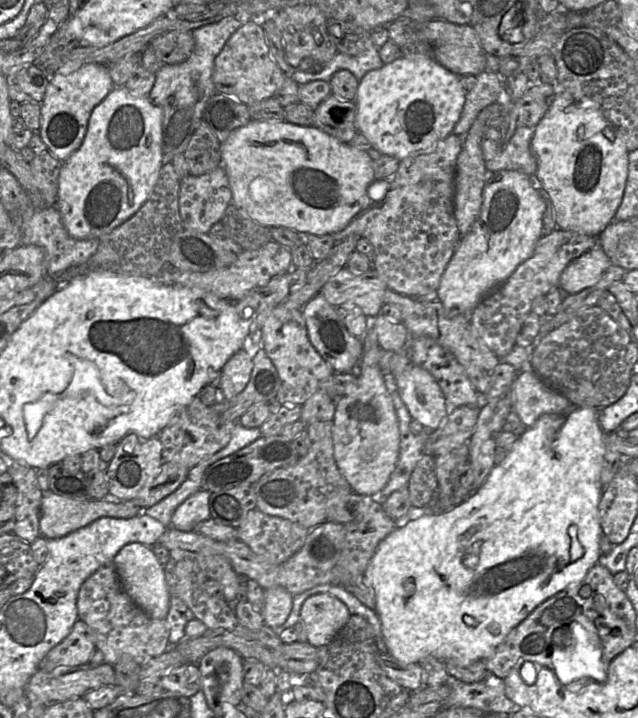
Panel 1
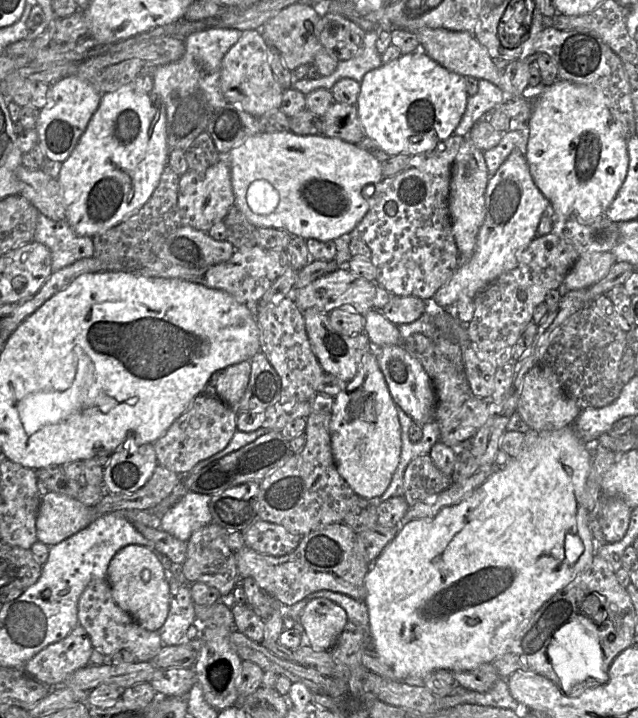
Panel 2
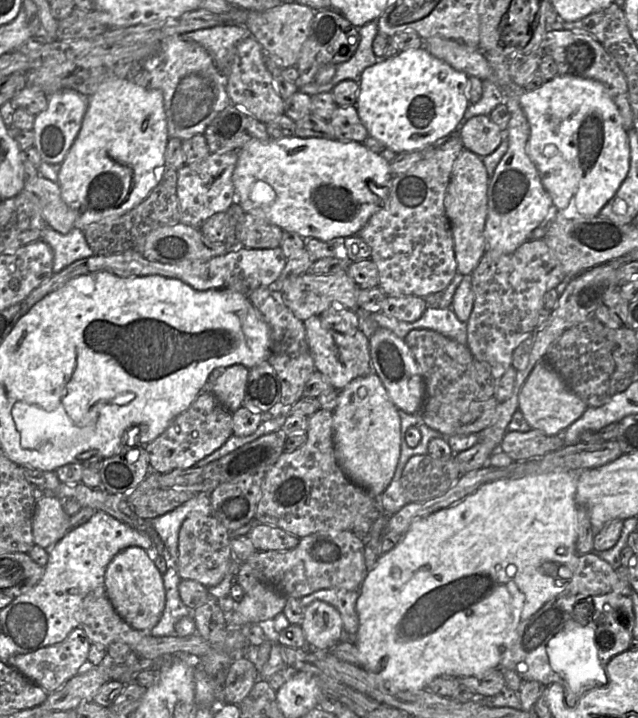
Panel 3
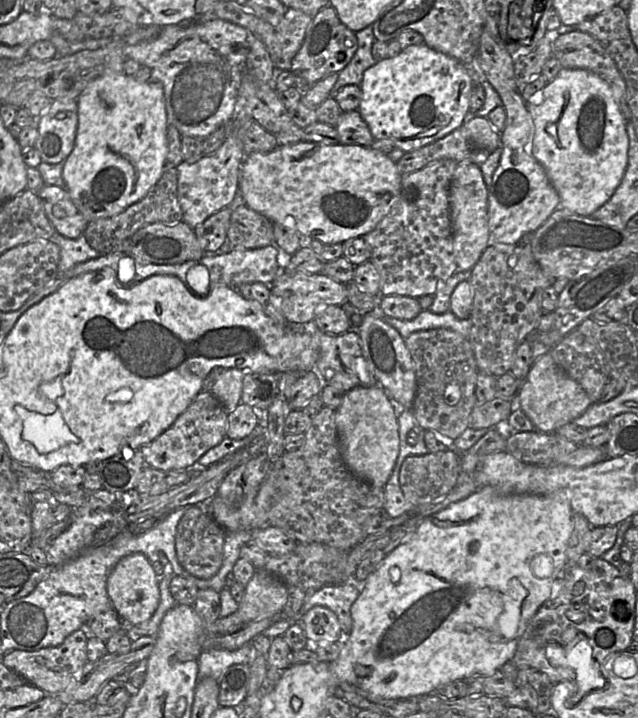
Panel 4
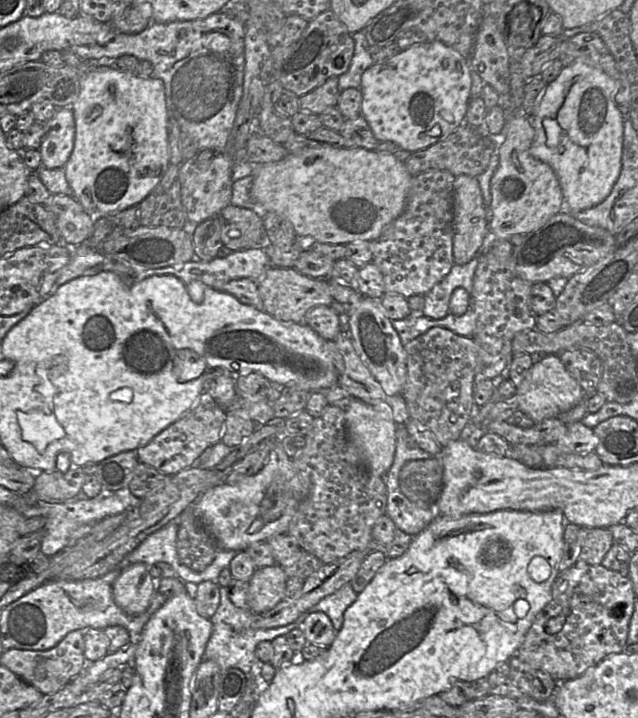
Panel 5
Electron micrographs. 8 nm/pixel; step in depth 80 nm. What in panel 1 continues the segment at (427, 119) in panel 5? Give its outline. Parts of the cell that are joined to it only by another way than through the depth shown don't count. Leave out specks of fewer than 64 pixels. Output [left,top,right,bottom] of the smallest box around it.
[355,56,466,160]

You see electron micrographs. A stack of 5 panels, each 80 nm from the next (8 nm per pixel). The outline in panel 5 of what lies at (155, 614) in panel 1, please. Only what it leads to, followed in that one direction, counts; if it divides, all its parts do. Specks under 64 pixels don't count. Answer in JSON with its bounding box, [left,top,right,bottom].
[113,564,155,615]

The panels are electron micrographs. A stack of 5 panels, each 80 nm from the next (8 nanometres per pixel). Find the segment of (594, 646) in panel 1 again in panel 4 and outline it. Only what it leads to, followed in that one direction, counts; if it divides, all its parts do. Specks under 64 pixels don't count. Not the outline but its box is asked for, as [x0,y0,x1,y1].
[546,628,607,701]

